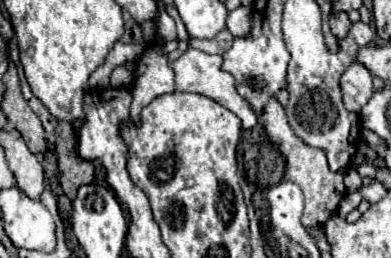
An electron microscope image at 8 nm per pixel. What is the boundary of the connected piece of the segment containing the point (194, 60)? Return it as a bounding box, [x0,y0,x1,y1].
[171,49,257,129]

